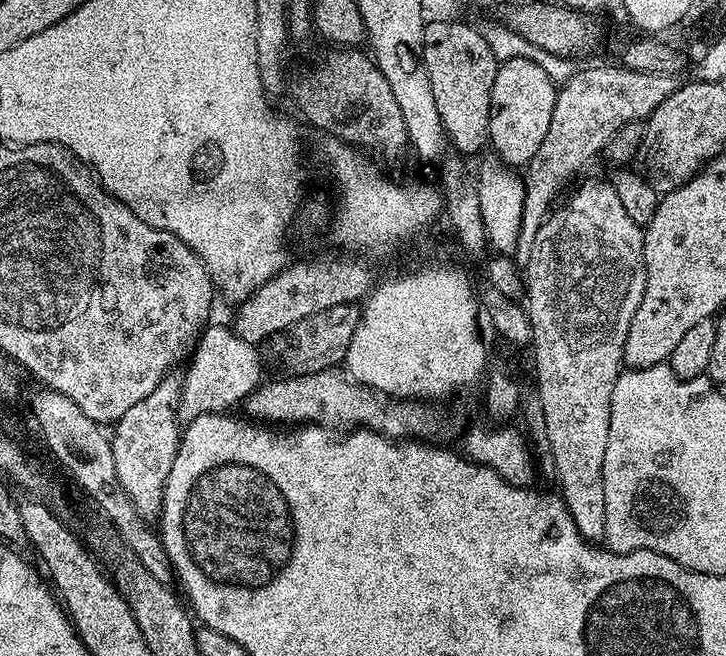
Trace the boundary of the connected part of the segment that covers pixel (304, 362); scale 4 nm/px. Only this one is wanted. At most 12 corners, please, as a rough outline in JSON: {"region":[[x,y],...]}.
{"region":[[328,307],[276,332],[264,352],[293,375],[341,365],[360,321]]}

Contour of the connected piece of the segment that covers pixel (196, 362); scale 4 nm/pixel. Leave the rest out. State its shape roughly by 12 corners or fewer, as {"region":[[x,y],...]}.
{"region":[[207,325],[182,378],[182,424],[233,409],[262,380],[262,356]]}

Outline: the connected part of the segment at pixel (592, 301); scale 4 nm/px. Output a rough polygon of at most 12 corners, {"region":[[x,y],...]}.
{"region":[[588,180],[526,267],[559,495],[589,542],[644,228]]}

